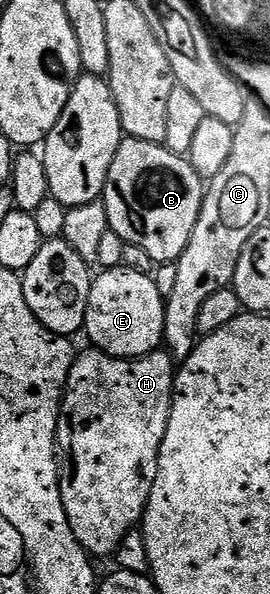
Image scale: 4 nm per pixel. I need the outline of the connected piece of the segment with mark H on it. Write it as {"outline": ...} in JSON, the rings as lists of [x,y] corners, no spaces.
{"outline":[[[89,348],[89,353],[81,352],[72,363],[72,370],[64,384],[60,416],[62,420],[56,426],[58,438],[58,460],[60,462],[60,494],[62,507],[66,511],[66,519],[70,523],[70,531],[74,531],[76,542],[83,547],[84,552],[96,557],[111,558],[122,543],[122,539],[130,530],[137,528],[143,522],[144,512],[150,499],[150,491],[154,487],[154,479],[158,471],[158,455],[162,447],[162,439],[166,435],[166,427],[172,410],[172,387],[174,384],[174,358],[167,351],[153,351],[145,357],[109,357],[99,349]]]}

